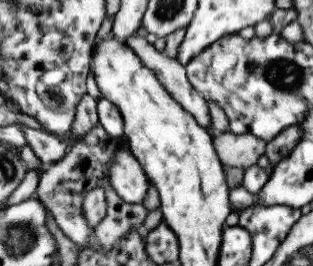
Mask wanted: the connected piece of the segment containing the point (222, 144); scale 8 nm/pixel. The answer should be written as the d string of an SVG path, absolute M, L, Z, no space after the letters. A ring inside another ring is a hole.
M228 130L212 137L212 145L220 163L225 166L237 166L245 169L256 164L257 158L264 154L265 140L252 134L233 134Z

